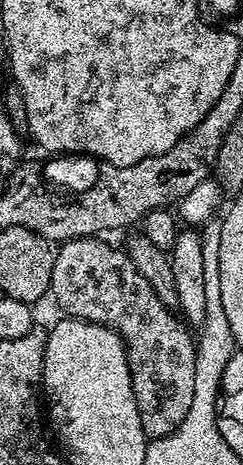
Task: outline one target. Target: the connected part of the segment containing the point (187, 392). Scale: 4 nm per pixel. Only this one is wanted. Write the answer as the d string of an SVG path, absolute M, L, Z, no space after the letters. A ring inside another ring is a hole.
M90 237L71 239L62 244L54 254L52 285L50 294L57 299L64 316L87 320L111 328L124 341L128 357L129 372L132 375L132 391L139 409L140 424L145 437L162 439L178 428L191 409L195 391L196 344L192 334L180 318L159 301L155 291L147 285L135 269L126 252L115 251L106 240Z

